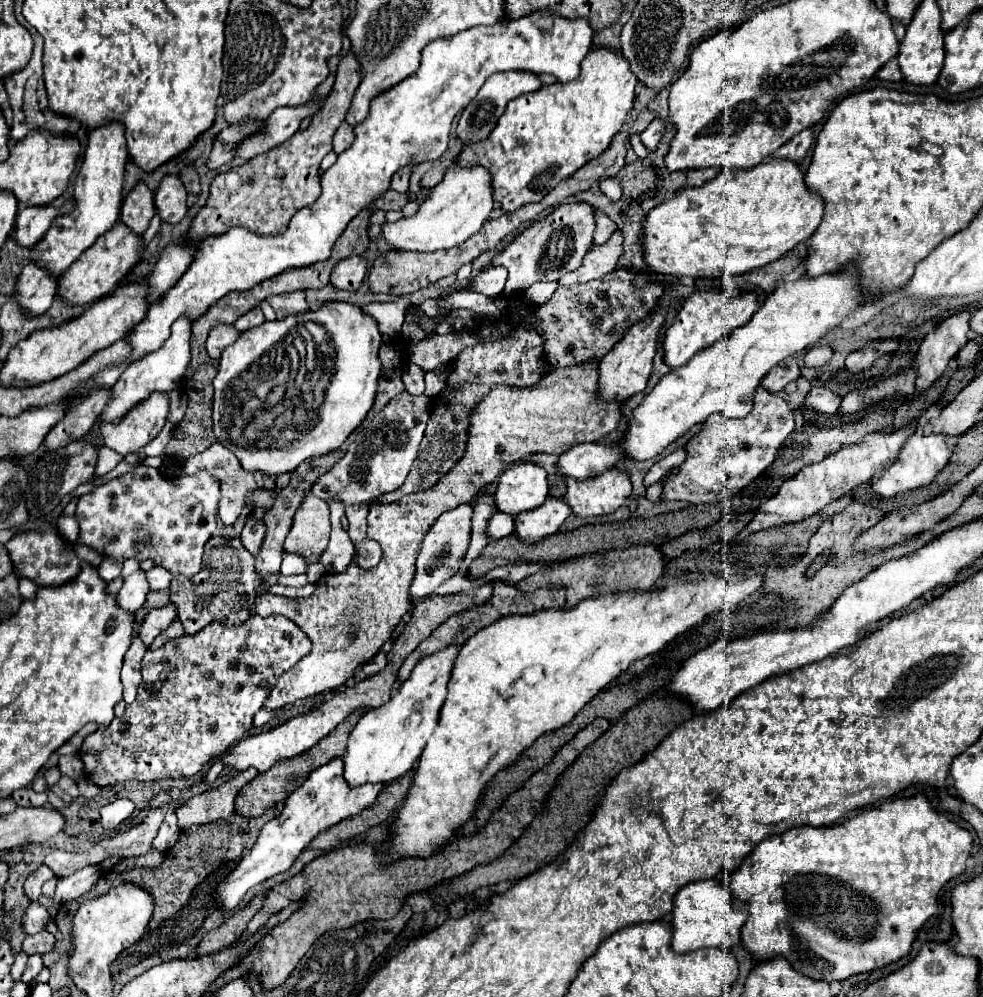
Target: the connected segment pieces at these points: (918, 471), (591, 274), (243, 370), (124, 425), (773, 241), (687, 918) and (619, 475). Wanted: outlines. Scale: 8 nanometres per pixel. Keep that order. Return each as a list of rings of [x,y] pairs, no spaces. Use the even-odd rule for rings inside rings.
[[[930,434],[930,436],[910,436],[906,444],[902,446],[902,452],[898,454],[898,460],[884,468],[880,478],[872,480],[872,490],[878,496],[896,496],[904,490],[916,490],[926,484],[930,484],[936,474],[948,464],[950,450],[946,444],[946,436],[942,434]]]
[[[614,232],[606,244],[590,248],[590,252],[582,260],[582,266],[578,270],[562,276],[558,280],[558,284],[572,286],[572,284],[584,284],[590,280],[598,280],[616,268],[620,254],[622,254],[622,234]]]
[[[328,302],[316,312],[308,310],[282,320],[262,322],[260,326],[242,332],[240,338],[222,352],[218,374],[214,378],[214,436],[234,452],[246,472],[262,472],[268,476],[294,472],[304,460],[338,450],[362,424],[374,404],[380,376],[380,344],[382,336],[376,320],[364,316],[358,306],[346,302]],[[310,320],[326,328],[330,350],[318,350],[306,342],[306,358],[300,358],[298,352],[296,356],[290,356],[288,330]]]
[[[154,392],[148,400],[132,408],[120,424],[102,424],[100,432],[104,446],[118,452],[120,456],[138,454],[166,424],[168,396]]]
[[[768,158],[766,162],[750,170],[722,170],[714,180],[706,182],[700,188],[682,188],[674,198],[652,208],[642,224],[642,258],[646,278],[658,280],[656,276],[692,276],[692,278],[720,278],[732,274],[752,272],[760,266],[766,266],[796,244],[806,242],[818,224],[822,222],[824,202],[818,194],[812,194],[804,184],[804,174],[798,164]]]
[[[700,880],[686,884],[674,896],[672,908],[672,948],[678,954],[694,952],[700,948],[730,948],[740,942],[740,928],[746,922],[748,912],[738,908],[728,888],[716,880]]]
[[[614,468],[584,482],[566,478],[564,500],[574,516],[590,518],[616,512],[626,502],[630,492],[630,478],[622,470]]]

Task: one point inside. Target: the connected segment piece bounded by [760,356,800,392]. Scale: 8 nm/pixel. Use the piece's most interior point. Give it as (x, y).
(787, 370)

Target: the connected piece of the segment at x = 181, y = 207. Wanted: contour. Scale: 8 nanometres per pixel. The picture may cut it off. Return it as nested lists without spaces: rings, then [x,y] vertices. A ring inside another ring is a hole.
[[[166,176],[154,196],[154,206],[162,222],[178,224],[186,214],[186,190],[178,176]]]

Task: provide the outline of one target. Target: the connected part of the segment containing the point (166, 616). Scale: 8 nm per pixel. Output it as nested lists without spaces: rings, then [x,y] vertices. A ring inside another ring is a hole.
[[[168,604],[164,608],[154,608],[148,612],[148,616],[144,618],[142,626],[140,626],[140,632],[138,632],[138,638],[144,640],[146,648],[152,644],[152,640],[170,626],[170,622],[176,618],[176,608],[174,604]]]

